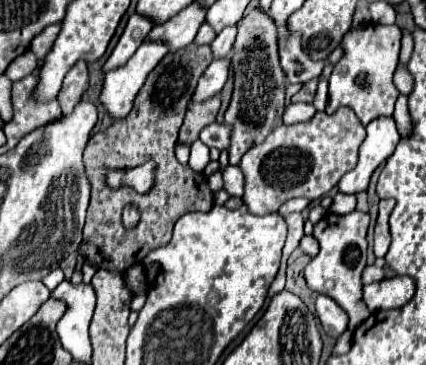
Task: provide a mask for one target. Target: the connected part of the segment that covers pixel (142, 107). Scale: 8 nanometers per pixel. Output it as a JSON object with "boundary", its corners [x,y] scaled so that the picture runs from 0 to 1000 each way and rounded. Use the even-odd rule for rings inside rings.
{"boundary":[[[446,121],[432,137],[418,137],[413,148],[390,148],[376,175],[352,197],[343,230],[333,236],[333,247],[324,252],[319,274],[315,274],[315,296],[305,301],[305,312],[286,329],[263,334],[263,345],[249,362],[230,362],[211,378],[211,389],[202,395],[197,411],[197,455],[202,455],[202,482],[211,488],[211,564],[207,564],[207,586],[202,586],[202,619],[197,619],[197,663],[183,679],[183,696],[197,701],[216,729],[225,734],[254,734],[268,745],[286,745],[300,740],[310,723],[333,718],[357,685],[380,679],[399,663],[404,652],[404,619],[408,608],[446,581],[446,575],[493,575],[498,570],[498,521],[488,515],[488,499],[479,488],[479,477],[455,471],[446,455],[427,455],[413,427],[408,427],[408,400],[418,384],[418,356],[427,345],[446,263],[465,230],[465,214],[474,208],[474,197],[484,192],[484,181],[498,170],[498,142],[493,126],[460,126]],[[347,438],[366,438],[366,493],[362,510],[352,515],[352,526],[343,532],[324,532],[310,515],[291,510],[282,521],[263,521],[244,504],[244,493],[235,493],[235,455],[239,460],[305,460],[305,455],[329,455]],[[296,564],[319,564],[329,581],[329,608],[310,625],[296,630],[286,614],[286,575]]]}

